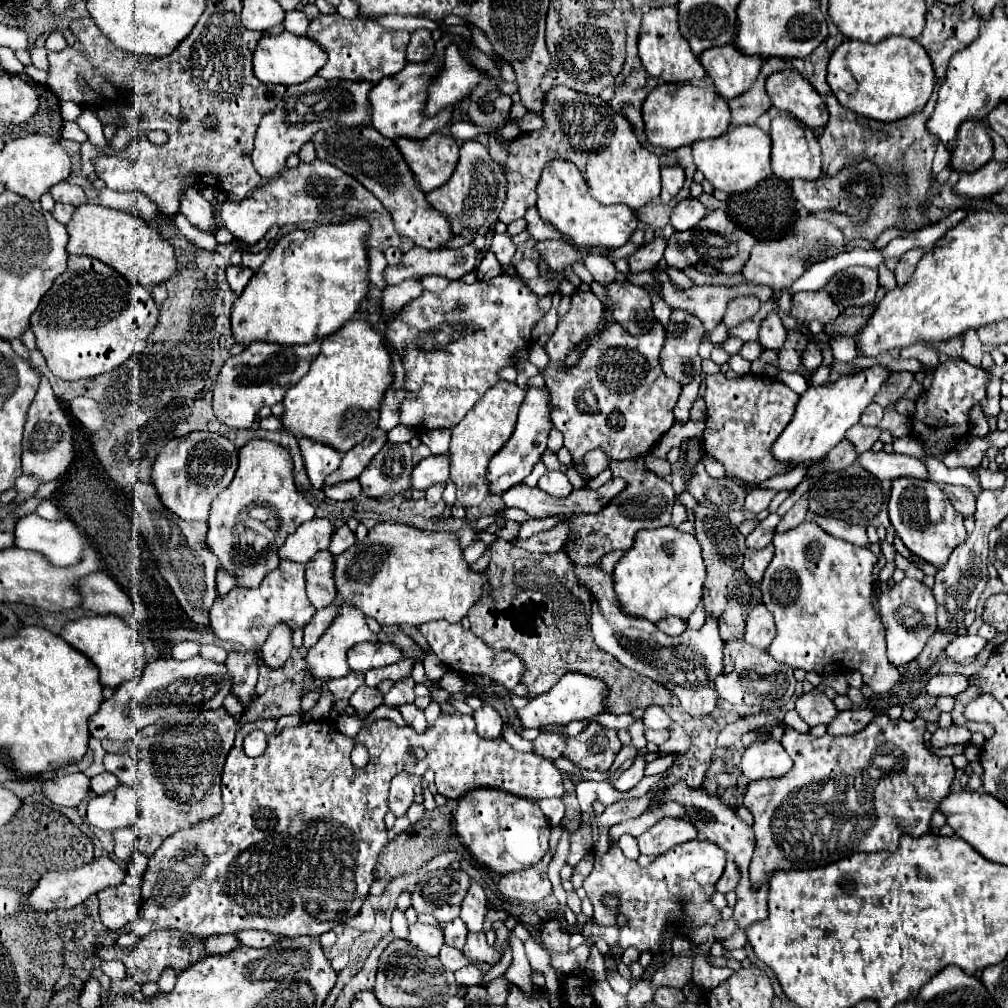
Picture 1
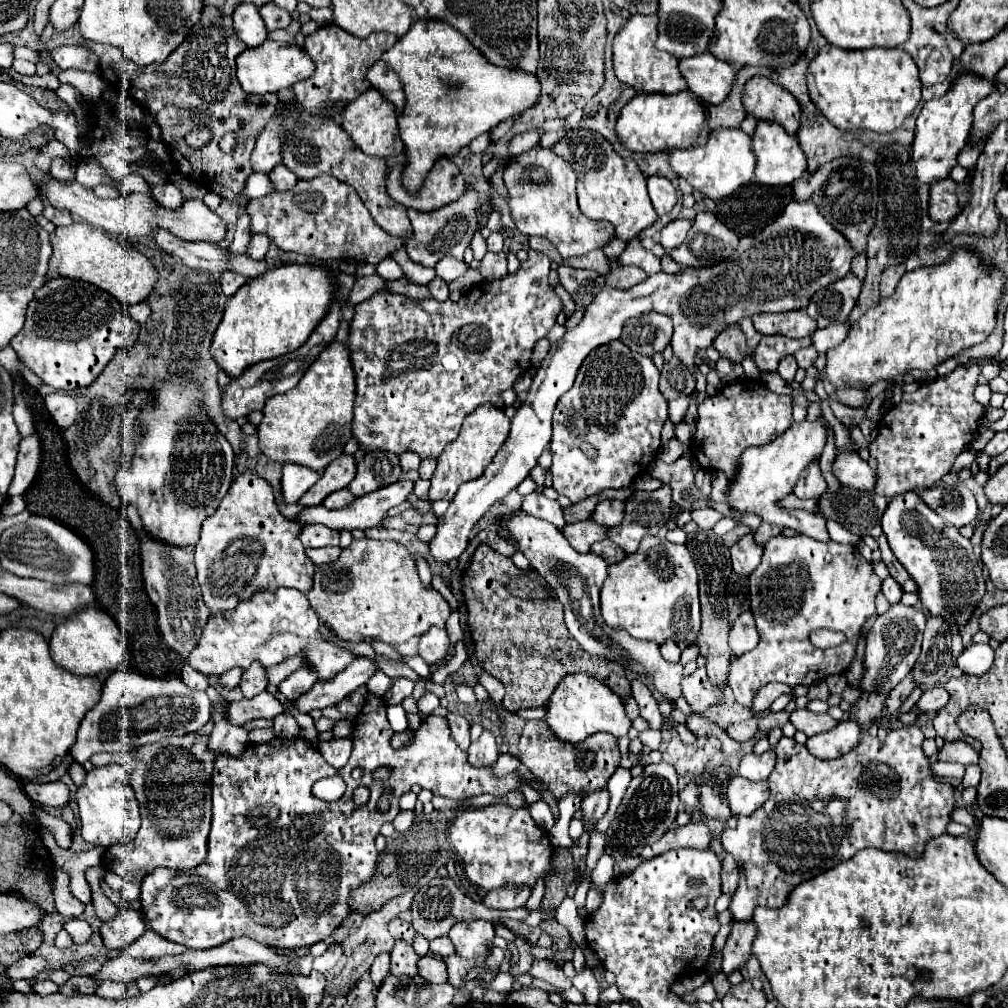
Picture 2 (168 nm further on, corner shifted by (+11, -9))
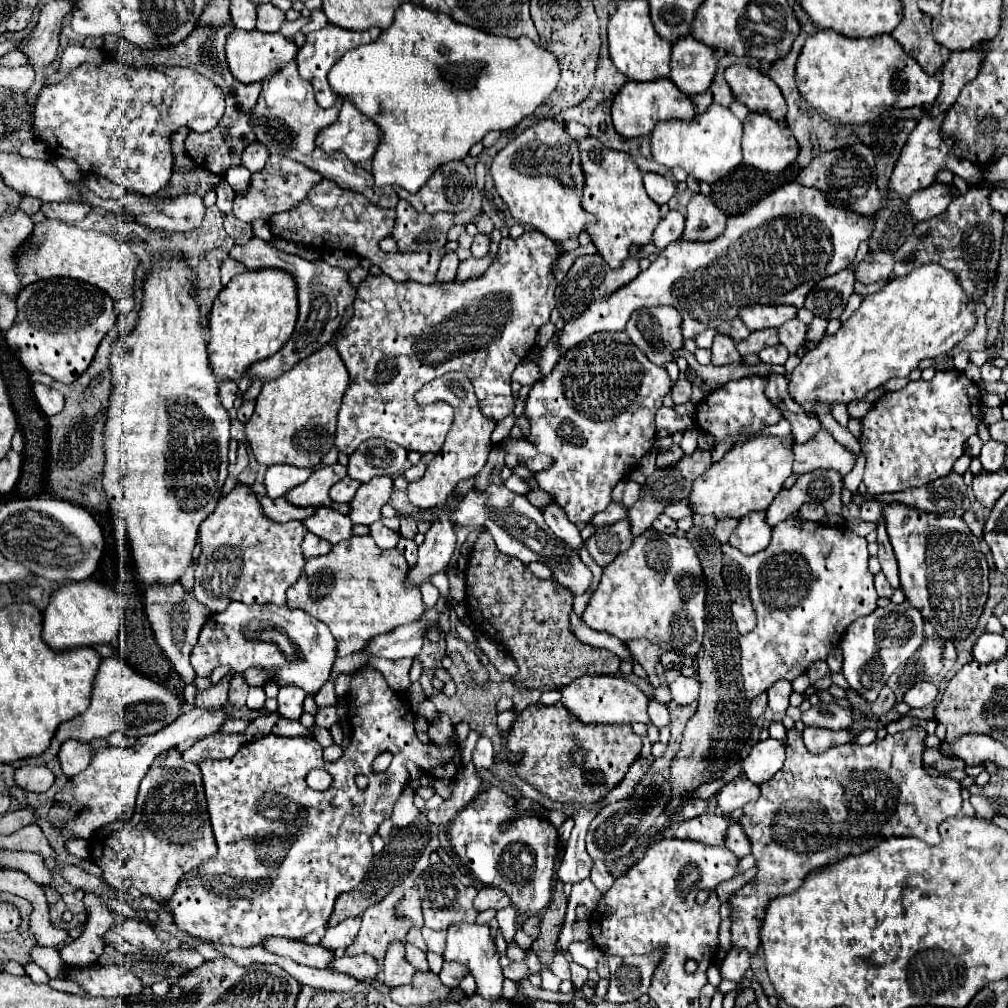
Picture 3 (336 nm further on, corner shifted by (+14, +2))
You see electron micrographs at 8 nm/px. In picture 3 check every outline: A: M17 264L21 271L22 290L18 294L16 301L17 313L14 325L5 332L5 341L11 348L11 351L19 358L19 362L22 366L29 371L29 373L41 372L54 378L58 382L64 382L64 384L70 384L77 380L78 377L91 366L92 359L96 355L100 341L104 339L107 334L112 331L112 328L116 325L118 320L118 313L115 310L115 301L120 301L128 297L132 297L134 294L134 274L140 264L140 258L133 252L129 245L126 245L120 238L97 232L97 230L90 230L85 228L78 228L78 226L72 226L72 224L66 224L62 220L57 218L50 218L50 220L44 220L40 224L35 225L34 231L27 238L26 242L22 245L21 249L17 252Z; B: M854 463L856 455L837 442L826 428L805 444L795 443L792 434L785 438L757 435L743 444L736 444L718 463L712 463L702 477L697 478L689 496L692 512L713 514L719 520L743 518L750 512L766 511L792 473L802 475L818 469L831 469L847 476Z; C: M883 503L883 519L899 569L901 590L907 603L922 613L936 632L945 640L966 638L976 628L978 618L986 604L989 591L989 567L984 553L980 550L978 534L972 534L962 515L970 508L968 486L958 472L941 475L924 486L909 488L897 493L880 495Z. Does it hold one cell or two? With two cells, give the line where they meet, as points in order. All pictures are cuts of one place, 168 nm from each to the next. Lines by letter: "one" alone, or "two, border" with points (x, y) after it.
A: two, border (23, 287), (47, 277), (74, 277), (99, 287), (114, 301)
B: two, border (794, 442), (792, 446), (793, 472)
C: two, border (884, 504), (887, 501), (902, 501), (929, 512), (960, 517)

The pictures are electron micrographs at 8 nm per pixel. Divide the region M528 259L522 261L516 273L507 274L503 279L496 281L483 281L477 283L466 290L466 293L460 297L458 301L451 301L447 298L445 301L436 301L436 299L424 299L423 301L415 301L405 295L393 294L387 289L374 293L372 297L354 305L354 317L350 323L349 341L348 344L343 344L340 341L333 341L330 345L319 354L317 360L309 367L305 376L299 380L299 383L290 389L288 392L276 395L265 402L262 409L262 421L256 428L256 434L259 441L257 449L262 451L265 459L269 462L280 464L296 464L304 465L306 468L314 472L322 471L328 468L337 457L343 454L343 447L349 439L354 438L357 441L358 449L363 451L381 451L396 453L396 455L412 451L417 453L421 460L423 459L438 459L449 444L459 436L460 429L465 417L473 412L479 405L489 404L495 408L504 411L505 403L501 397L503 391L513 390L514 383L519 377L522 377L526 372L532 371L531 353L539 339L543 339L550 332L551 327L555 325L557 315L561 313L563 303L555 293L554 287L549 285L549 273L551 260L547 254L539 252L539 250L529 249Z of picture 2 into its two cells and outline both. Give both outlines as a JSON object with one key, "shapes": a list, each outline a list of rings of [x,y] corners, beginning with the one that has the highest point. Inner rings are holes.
{"shapes":[[[[529,249],[528,256],[516,273],[477,283],[458,301],[415,301],[386,289],[354,305],[347,346],[356,385],[351,432],[359,450],[396,455],[412,451],[421,460],[437,460],[445,446],[459,436],[465,417],[479,405],[489,404],[504,411],[501,393],[513,390],[517,379],[532,371],[533,348],[549,334],[564,309],[554,287],[549,285],[552,261],[539,250]]],[[[335,340],[319,354],[317,360],[312,363],[308,372],[305,372],[305,376],[293,389],[265,402],[262,409],[262,421],[256,428],[257,438],[259,438],[257,449],[262,451],[269,462],[304,465],[306,468],[322,474],[325,468],[328,468],[337,457],[343,454],[345,443],[352,438],[355,389],[355,373],[351,366],[348,346]]]]}

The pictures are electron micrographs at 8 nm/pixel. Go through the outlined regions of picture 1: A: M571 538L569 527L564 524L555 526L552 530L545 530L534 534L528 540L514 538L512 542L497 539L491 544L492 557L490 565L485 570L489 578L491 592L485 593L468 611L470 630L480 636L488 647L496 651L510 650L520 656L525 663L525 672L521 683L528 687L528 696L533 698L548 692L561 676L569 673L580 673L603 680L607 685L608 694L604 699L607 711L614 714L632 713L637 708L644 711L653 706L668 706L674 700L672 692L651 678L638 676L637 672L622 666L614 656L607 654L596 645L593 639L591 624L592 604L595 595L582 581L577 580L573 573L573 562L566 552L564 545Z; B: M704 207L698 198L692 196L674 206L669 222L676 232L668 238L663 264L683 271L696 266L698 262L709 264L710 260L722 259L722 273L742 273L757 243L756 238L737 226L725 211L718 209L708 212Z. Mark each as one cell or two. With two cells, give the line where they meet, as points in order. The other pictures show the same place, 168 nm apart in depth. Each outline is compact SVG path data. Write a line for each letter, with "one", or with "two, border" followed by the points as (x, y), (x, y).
A: two, border (510, 543), (532, 552), (562, 550)
B: two, border (709, 212), (693, 227), (684, 231), (676, 231)

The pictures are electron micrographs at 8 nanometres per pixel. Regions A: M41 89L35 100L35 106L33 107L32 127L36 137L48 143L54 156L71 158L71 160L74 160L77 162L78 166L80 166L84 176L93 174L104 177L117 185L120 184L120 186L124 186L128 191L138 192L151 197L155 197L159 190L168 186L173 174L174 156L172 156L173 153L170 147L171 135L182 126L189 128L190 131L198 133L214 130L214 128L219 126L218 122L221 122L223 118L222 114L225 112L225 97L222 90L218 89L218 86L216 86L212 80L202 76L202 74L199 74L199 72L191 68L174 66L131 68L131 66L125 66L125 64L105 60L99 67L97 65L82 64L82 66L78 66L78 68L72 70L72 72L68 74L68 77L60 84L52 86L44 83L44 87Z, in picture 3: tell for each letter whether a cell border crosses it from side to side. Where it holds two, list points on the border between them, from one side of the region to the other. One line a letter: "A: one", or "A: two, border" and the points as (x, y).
A: one

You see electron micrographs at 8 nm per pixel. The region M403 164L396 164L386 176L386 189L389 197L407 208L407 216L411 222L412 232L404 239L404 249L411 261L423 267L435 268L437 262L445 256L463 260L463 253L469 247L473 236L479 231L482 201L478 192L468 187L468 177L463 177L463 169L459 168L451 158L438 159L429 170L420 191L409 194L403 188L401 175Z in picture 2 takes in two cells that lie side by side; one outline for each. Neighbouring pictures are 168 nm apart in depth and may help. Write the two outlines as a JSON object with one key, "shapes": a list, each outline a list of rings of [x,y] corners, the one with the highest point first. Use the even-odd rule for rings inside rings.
{"shapes":[[[[441,158],[438,159],[435,166],[429,170],[428,176],[425,179],[424,185],[422,185],[420,191],[417,194],[409,194],[405,188],[403,188],[401,182],[401,175],[403,171],[403,164],[396,164],[390,169],[390,172],[386,176],[386,189],[389,193],[389,197],[396,201],[397,204],[401,204],[403,207],[413,209],[414,211],[420,213],[432,213],[457,201],[460,197],[463,196],[465,190],[468,187],[468,177],[463,177],[463,169],[459,168],[451,158]]],[[[468,188],[462,197],[441,207],[432,213],[420,213],[409,208],[407,216],[411,222],[412,232],[409,238],[404,239],[404,249],[411,261],[423,267],[435,268],[437,262],[445,256],[463,260],[463,253],[469,247],[473,236],[479,231],[482,201],[478,192],[473,188]]]]}

